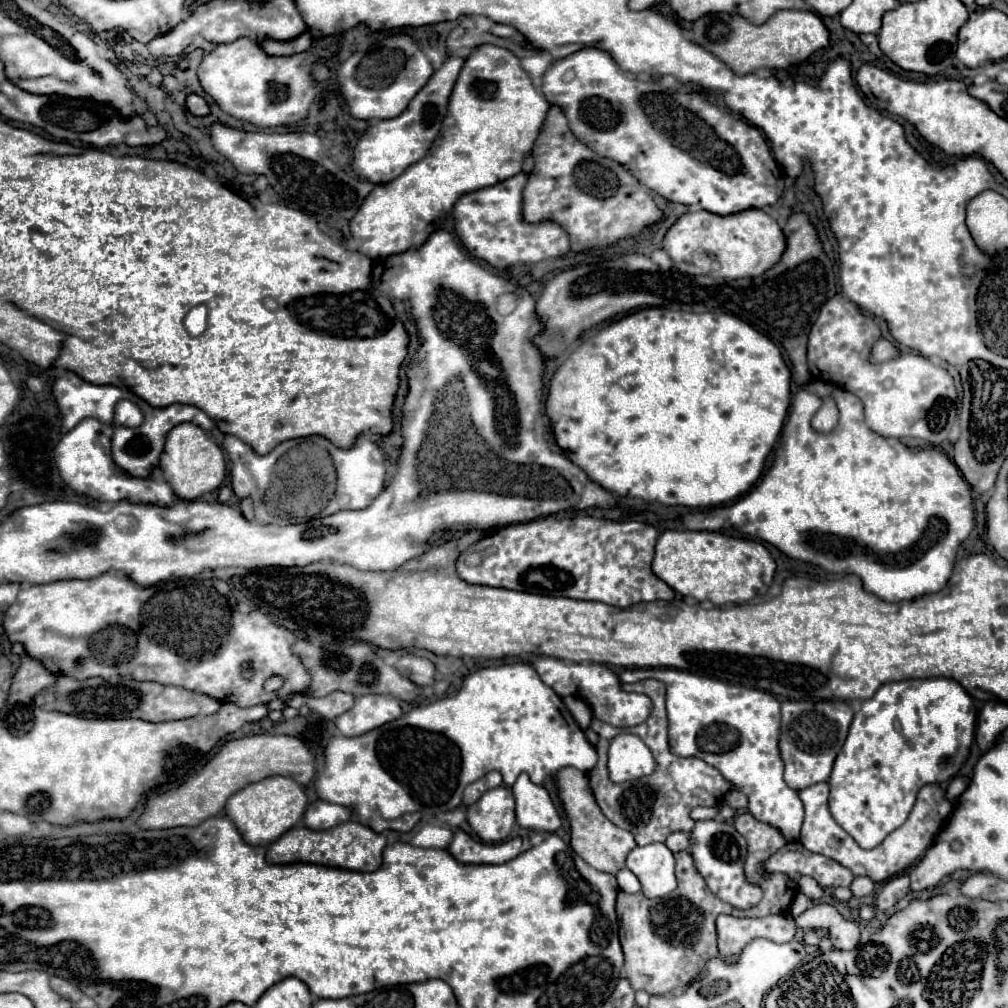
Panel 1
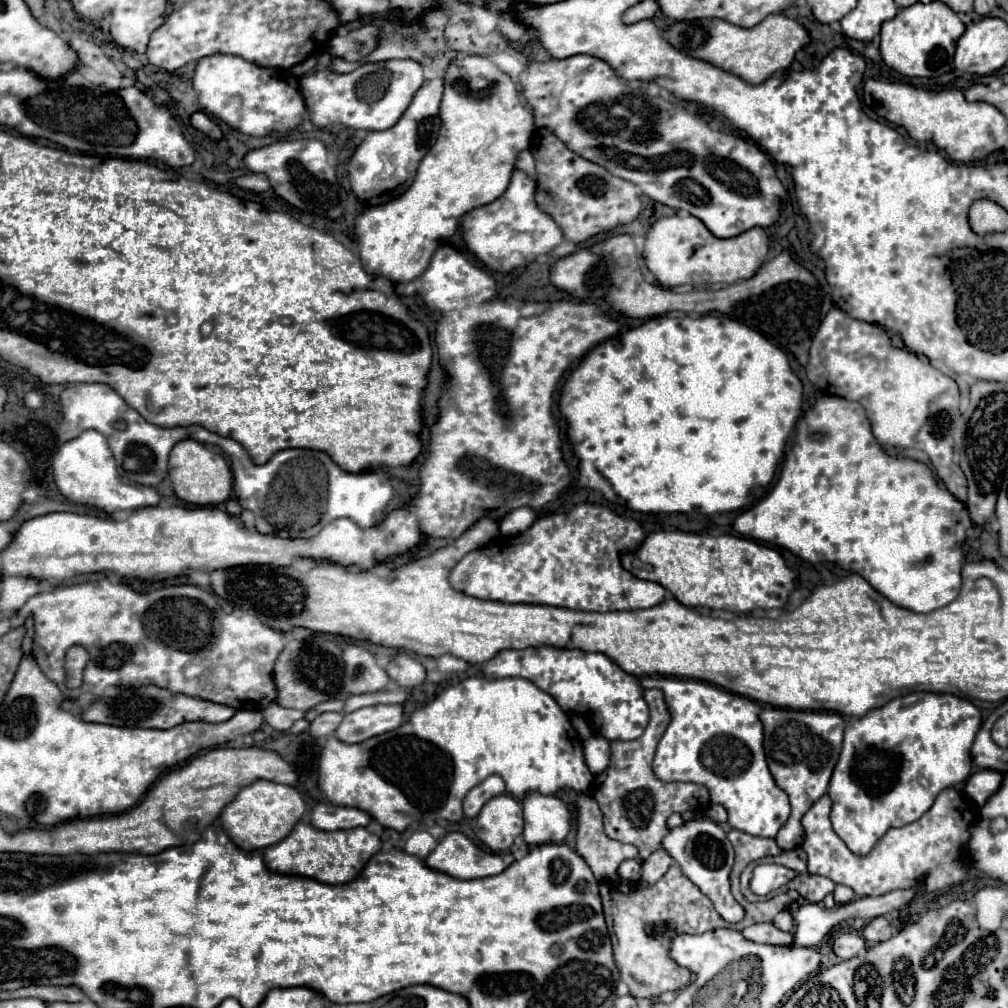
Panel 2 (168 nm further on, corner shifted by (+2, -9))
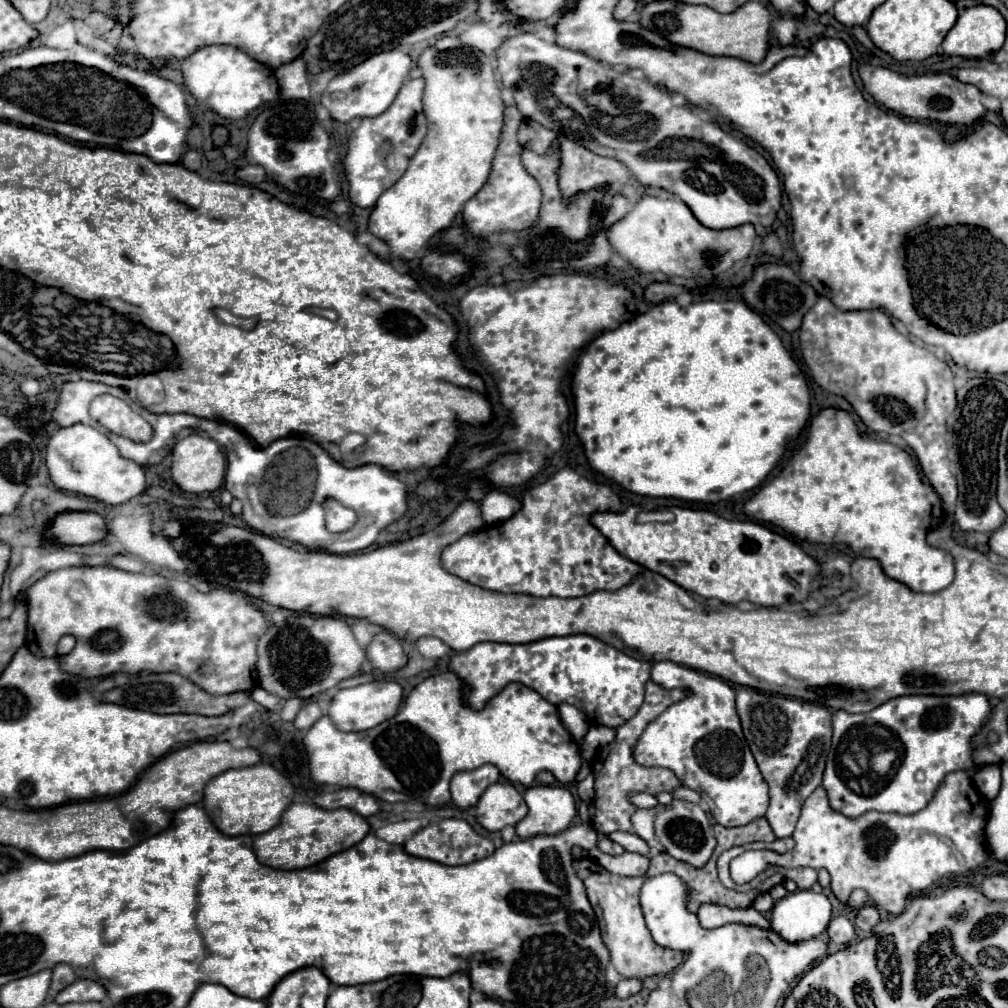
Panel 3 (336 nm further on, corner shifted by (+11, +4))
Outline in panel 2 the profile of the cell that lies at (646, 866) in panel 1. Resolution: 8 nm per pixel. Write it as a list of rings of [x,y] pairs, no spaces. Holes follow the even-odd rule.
[[[627,859],[627,861],[623,861],[623,863],[619,865],[617,875],[619,875],[619,879],[623,879],[623,881],[635,883],[635,881],[639,879],[639,871],[641,871],[641,861],[639,861],[639,859]]]

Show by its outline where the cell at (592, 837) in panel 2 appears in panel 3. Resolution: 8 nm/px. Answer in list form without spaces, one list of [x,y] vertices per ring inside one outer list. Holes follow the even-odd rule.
[[[612,832],[612,834],[608,834],[608,838],[612,842],[616,842],[616,844],[620,844],[620,846],[624,846],[628,852],[638,852],[638,854],[646,854],[646,856],[650,854],[648,844],[640,836],[636,836],[636,834],[630,834],[630,832]]]

